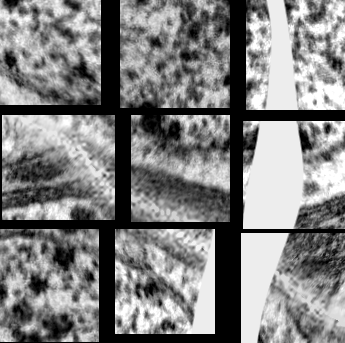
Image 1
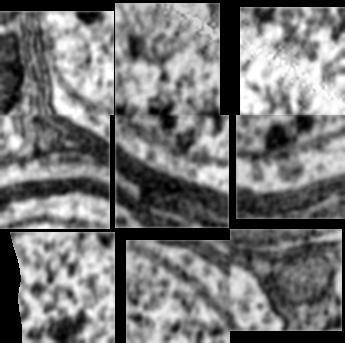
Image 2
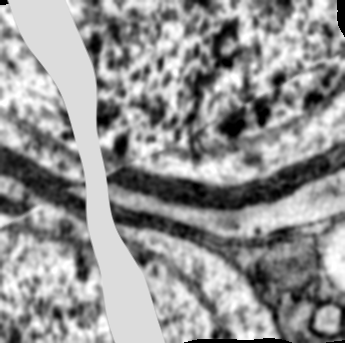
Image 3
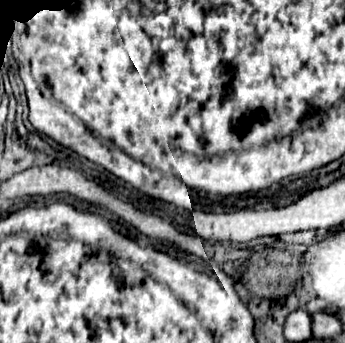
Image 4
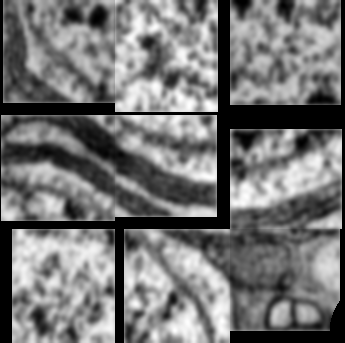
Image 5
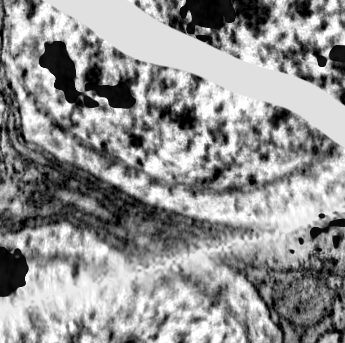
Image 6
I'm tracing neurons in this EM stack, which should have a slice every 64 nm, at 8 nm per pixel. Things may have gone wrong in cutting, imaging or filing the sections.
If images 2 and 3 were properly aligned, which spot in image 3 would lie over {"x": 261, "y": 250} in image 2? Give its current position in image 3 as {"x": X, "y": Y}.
{"x": 245, "y": 240}

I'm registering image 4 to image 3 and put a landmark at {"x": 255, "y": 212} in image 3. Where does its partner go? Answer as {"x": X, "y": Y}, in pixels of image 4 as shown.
{"x": 245, "y": 216}

